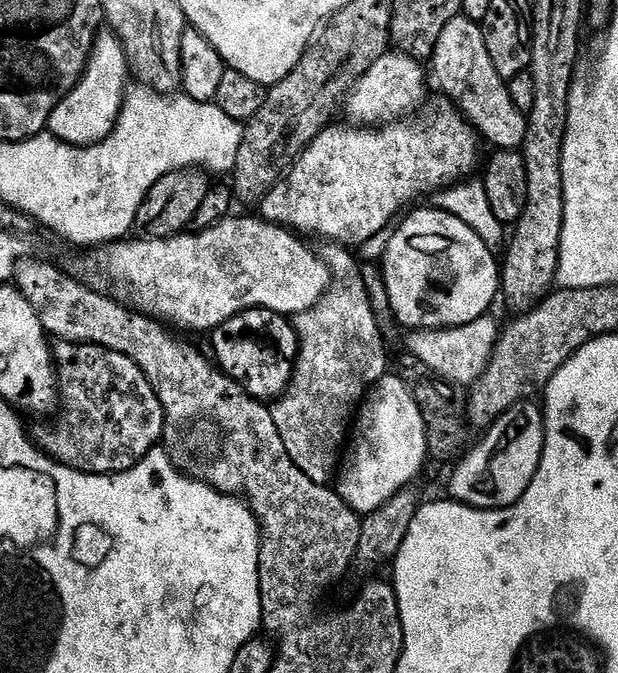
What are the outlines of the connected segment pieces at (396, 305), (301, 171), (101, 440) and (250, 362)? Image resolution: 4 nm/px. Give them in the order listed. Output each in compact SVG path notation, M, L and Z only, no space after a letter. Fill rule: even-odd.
M425 206L402 220L399 221L400 229L389 238L384 248L384 288L388 291L388 304L393 314L408 330L457 328L485 315L501 291L501 265L497 257L492 257L495 256L493 249L486 247L466 222L438 208Z
M451 111L440 112L425 124L392 122L379 130L369 130L364 126L329 126L322 129L292 165L287 173L286 183L277 184L271 193L264 197L263 215L273 224L287 226L300 234L313 232L314 235L325 236L332 240L328 242L335 242L340 246L366 243L371 236L378 235L392 219L397 219L396 211L407 200L412 200L423 192L431 194L443 190L461 178L471 177L475 173L472 171L476 168L476 155L480 152L480 144L482 145L481 137L459 111ZM436 158L444 160L442 168L434 166Z
M60 342L57 345L54 356L58 361L58 378L62 392L67 399L69 396L76 403L77 413L70 413L68 424L62 425L57 432L45 434L43 451L68 468L77 468L80 472L111 474L130 470L151 448L161 443L164 435L164 407L160 405L160 399L152 389L151 382L133 360L120 352L99 348L96 344Z
M247 308L239 312L234 318L222 322L218 327L211 329L212 348L216 351L214 360L231 380L236 380L243 388L261 402L272 402L284 395L290 383L290 373L293 371L298 350L295 345L288 346L283 338L292 338L293 325L287 315L271 312L269 308Z

